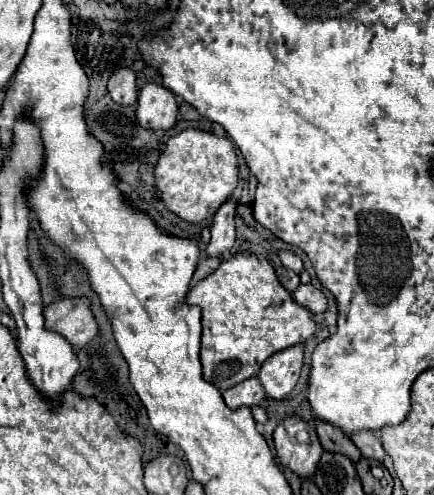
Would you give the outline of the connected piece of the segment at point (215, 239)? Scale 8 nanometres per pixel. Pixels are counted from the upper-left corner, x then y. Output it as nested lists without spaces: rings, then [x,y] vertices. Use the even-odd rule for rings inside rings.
[[[227,200],[215,214],[211,226],[211,242],[207,244],[207,256],[221,260],[221,256],[235,244],[235,200]]]

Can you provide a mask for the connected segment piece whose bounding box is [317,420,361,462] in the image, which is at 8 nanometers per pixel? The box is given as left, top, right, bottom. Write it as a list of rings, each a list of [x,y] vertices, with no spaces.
[[[317,420],[317,436],[319,436],[321,446],[327,452],[339,452],[347,458],[353,458],[353,462],[359,462],[361,454],[359,454],[357,446],[341,430],[337,430],[335,426],[329,426],[327,422]]]

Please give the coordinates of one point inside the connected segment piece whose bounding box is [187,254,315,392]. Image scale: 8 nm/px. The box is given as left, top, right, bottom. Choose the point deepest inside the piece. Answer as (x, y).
(247, 315)

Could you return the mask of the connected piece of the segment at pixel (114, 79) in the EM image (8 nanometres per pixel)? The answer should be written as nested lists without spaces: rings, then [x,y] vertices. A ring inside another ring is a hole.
[[[129,68],[117,70],[109,78],[107,86],[111,98],[119,106],[135,106],[137,104],[137,84],[135,84],[135,72]]]

